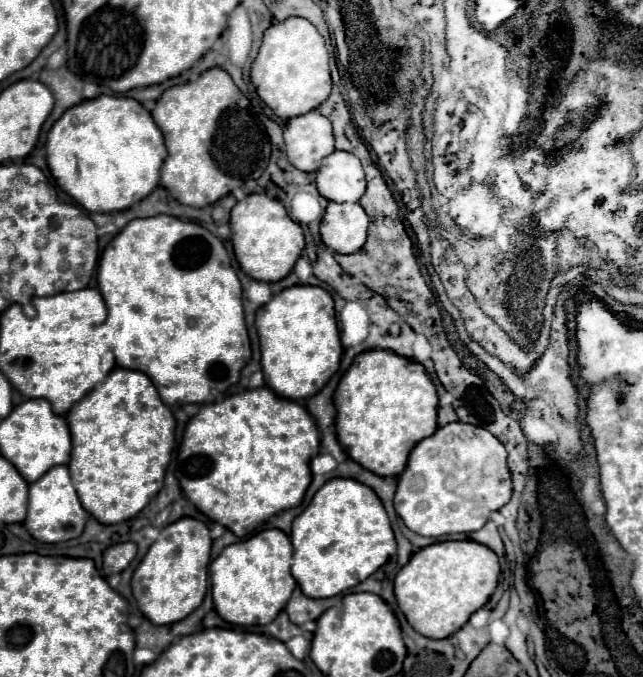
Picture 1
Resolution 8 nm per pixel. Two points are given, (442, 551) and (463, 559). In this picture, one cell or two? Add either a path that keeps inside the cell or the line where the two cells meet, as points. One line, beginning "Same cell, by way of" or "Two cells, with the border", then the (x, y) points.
Same cell, by way of (452, 556)

